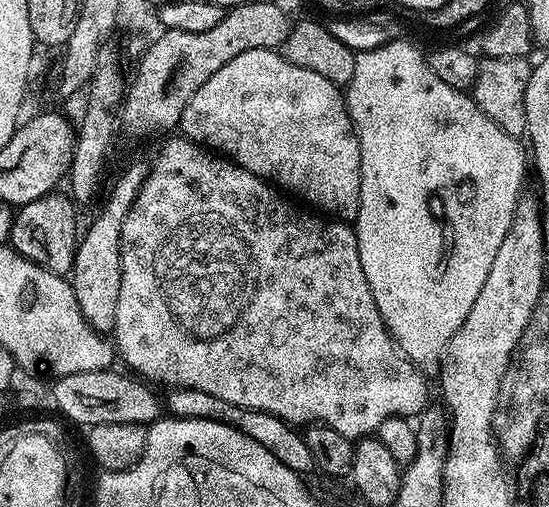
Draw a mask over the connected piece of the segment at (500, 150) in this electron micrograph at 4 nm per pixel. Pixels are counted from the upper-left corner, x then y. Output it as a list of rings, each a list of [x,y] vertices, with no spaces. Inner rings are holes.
[[[393,38],[369,52],[356,52],[354,78],[350,78],[346,85],[346,103],[352,124],[356,128],[356,137],[360,139],[360,205],[354,221],[354,231],[358,242],[358,254],[362,258],[362,274],[366,274],[366,282],[374,294],[378,310],[381,314],[386,314],[384,324],[388,327],[388,333],[395,338],[398,347],[415,362],[421,372],[435,373],[444,358],[450,338],[454,338],[462,322],[466,322],[466,314],[470,314],[470,306],[474,306],[474,298],[478,298],[486,282],[486,274],[490,274],[490,266],[498,255],[498,246],[502,246],[502,238],[506,238],[506,230],[510,230],[514,210],[525,191],[526,148],[525,145],[524,148],[520,145],[521,141],[517,137],[506,134],[506,130],[499,128],[482,109],[478,108],[467,91],[446,86],[446,82],[442,82],[442,78],[438,78],[438,74],[428,65],[425,53],[420,53],[408,40]],[[430,210],[434,213],[443,212],[451,223],[448,228],[453,231],[456,256],[449,259],[449,275],[443,273],[445,264],[438,264],[444,240],[439,235],[441,223],[438,218],[430,215]]]

